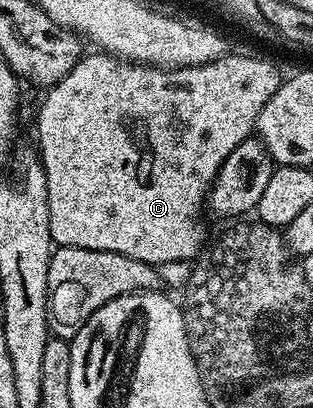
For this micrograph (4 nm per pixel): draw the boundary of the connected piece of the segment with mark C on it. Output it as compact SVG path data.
M109 53L83 54L78 64L45 92L42 104L38 107L38 147L42 150L40 162L46 174L48 189L48 213L50 214L50 237L58 247L79 247L80 249L96 249L108 253L120 253L132 257L136 261L144 261L155 265L162 263L182 263L185 259L197 260L207 246L206 227L198 220L202 211L202 203L207 202L210 188L214 186L214 178L224 161L236 145L255 134L258 119L263 109L272 101L278 88L284 82L284 75L278 72L274 63L266 59L257 59L254 55L221 55L216 61L196 65L195 67L150 67L147 63L131 63L129 59L120 59Z

